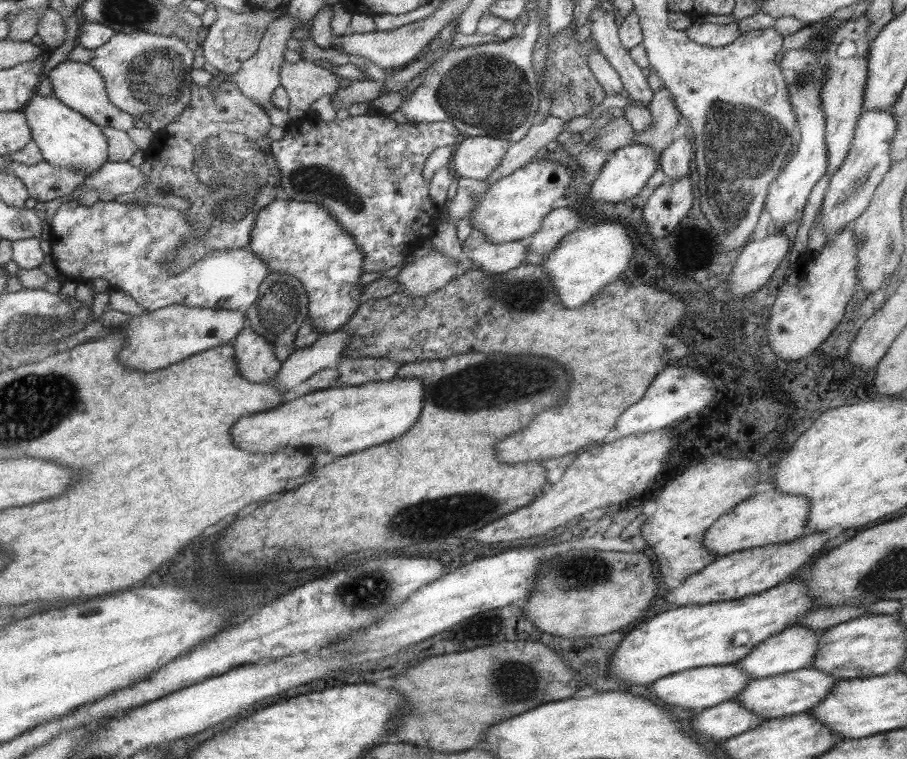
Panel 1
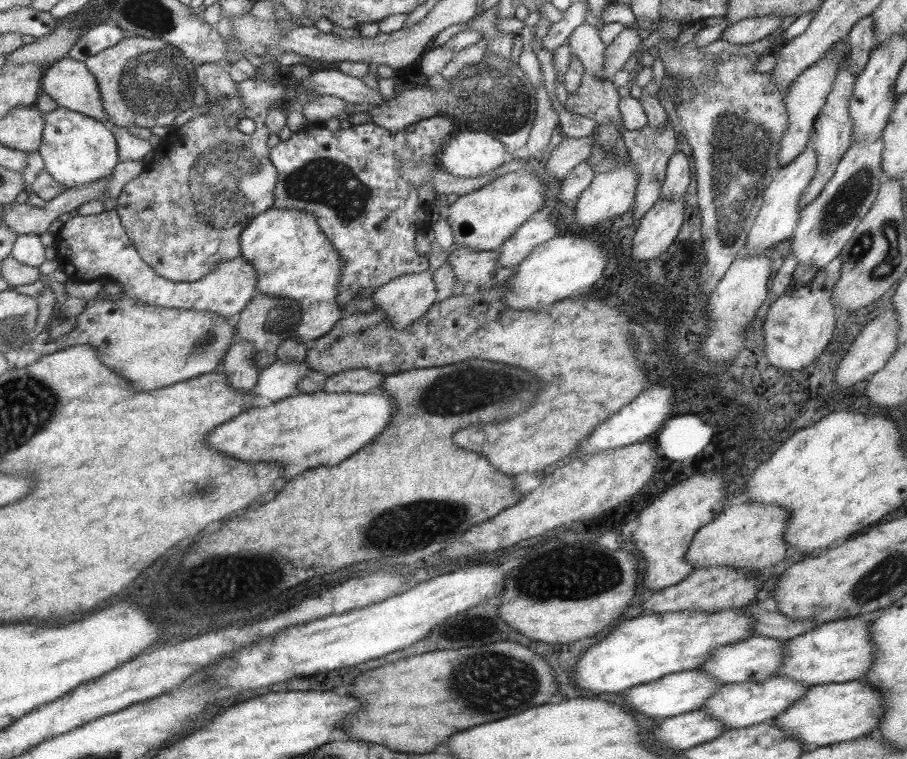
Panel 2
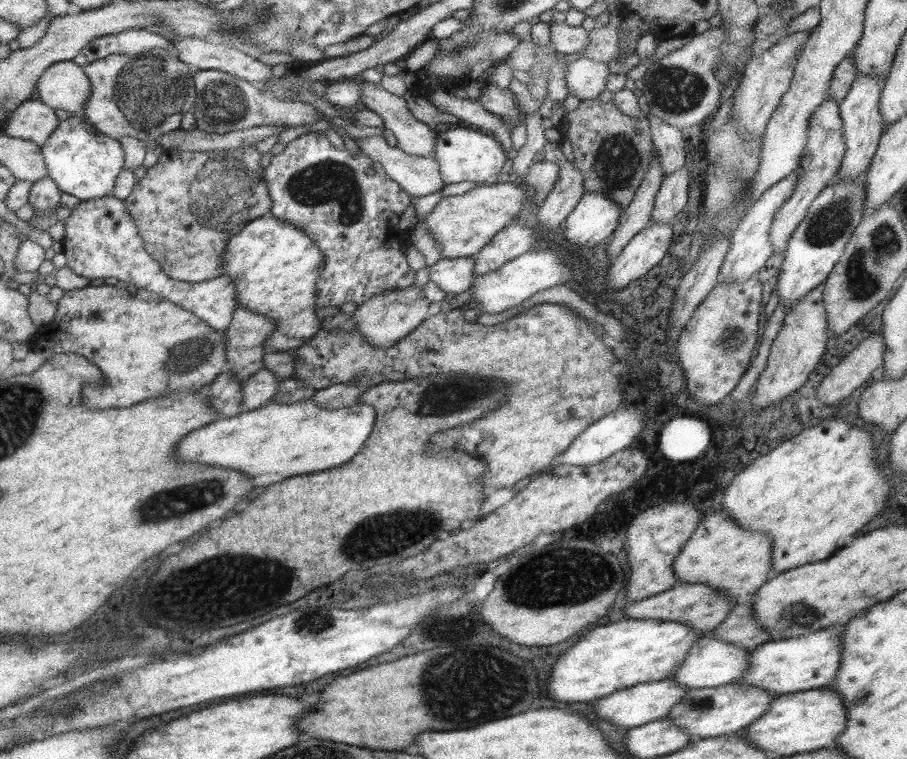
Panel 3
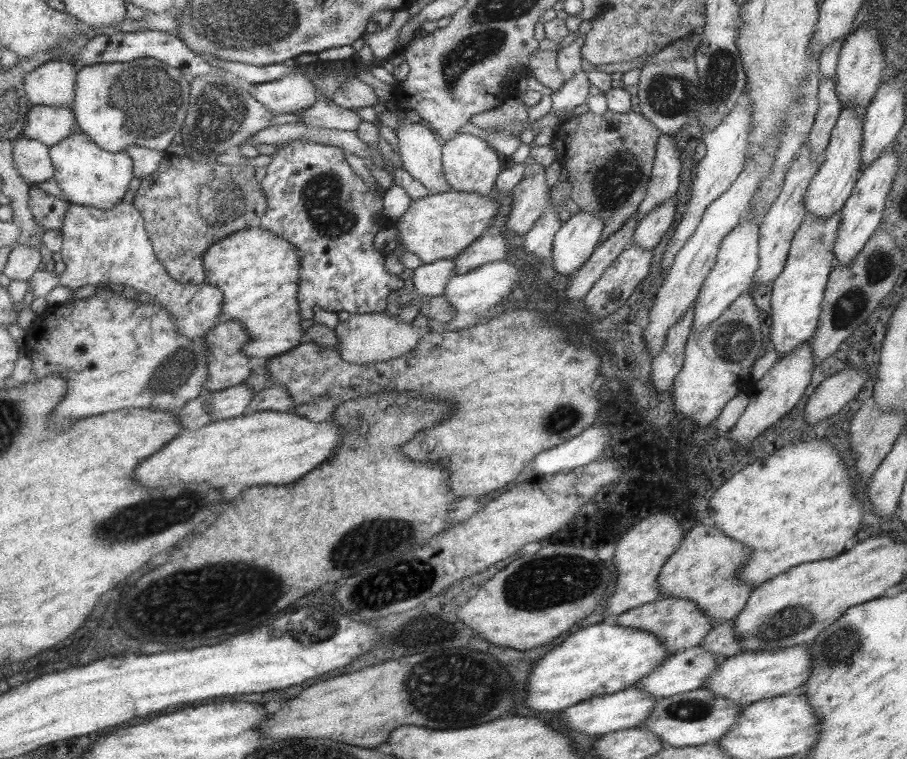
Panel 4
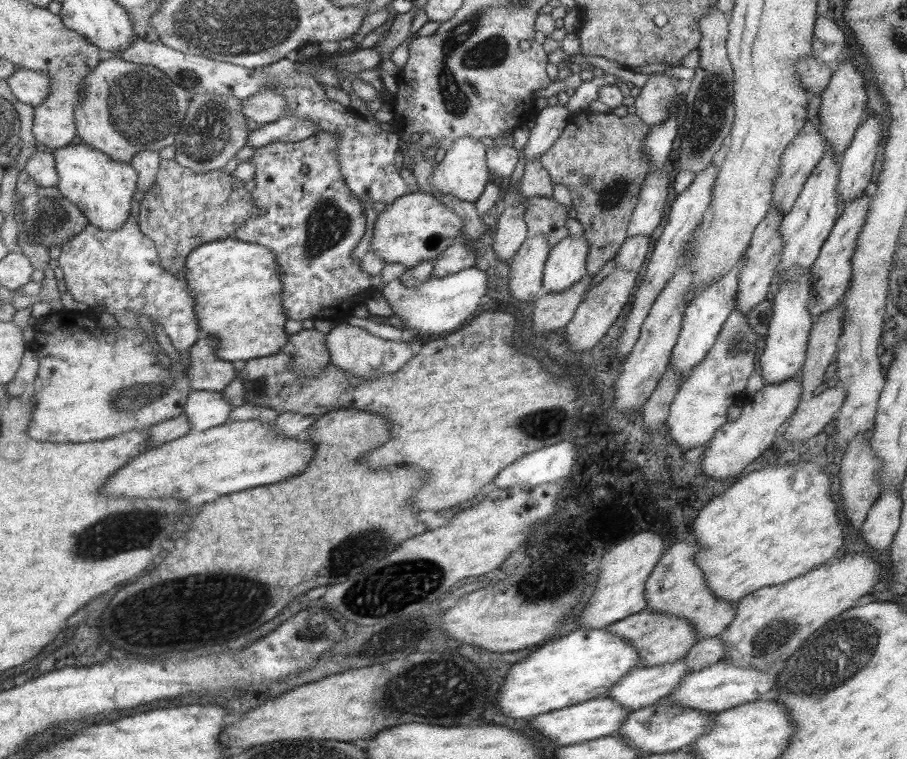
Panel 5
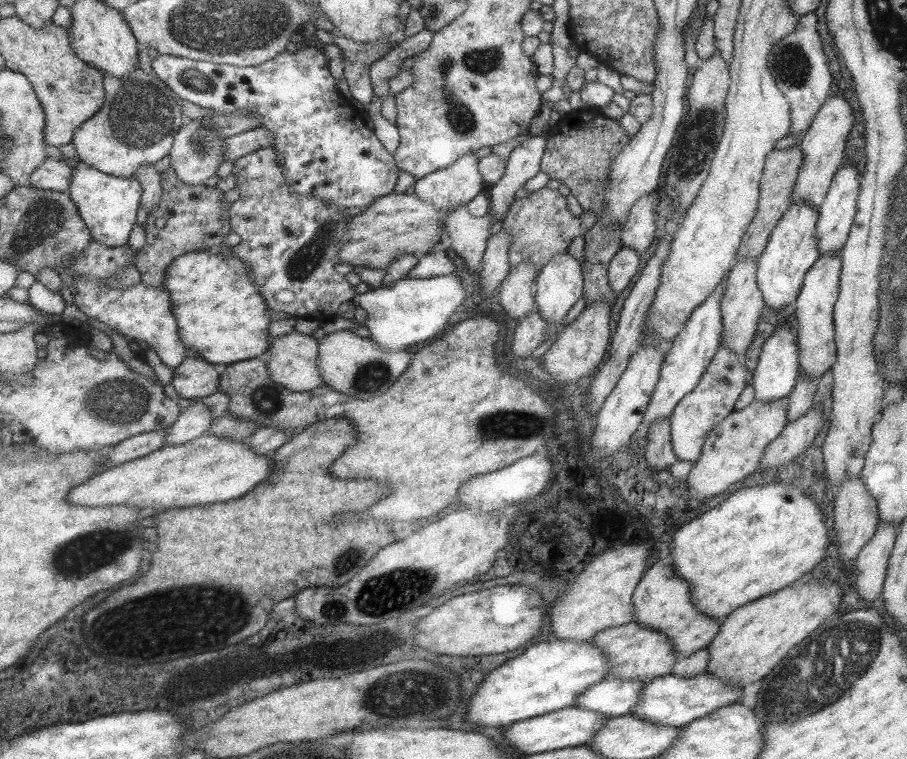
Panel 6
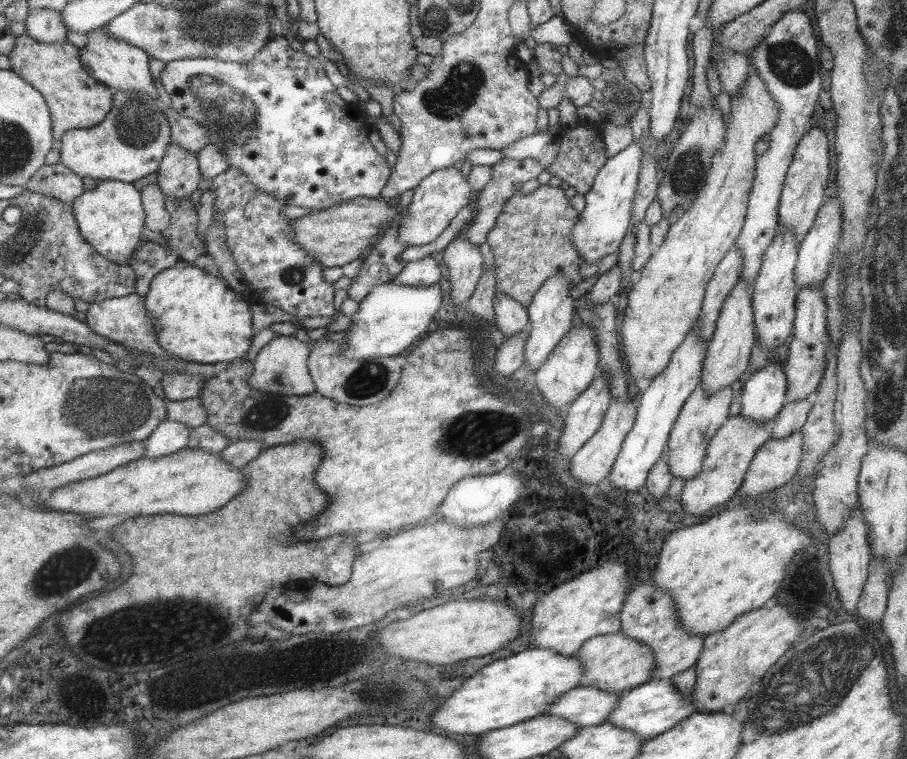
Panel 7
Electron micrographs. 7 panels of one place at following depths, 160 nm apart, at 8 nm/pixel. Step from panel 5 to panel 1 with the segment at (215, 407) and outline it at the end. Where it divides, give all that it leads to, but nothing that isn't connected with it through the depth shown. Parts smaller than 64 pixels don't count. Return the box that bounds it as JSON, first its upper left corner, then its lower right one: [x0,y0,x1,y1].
[271,329,348,391]

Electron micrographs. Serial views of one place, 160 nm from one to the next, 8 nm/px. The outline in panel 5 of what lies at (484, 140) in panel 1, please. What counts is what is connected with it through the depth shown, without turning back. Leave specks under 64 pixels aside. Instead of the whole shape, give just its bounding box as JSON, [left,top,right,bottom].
[430,137,489,203]

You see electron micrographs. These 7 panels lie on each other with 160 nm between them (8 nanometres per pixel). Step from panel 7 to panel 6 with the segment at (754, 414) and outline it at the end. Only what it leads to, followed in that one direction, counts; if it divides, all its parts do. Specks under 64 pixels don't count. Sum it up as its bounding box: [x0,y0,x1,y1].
[751,324,800,402]

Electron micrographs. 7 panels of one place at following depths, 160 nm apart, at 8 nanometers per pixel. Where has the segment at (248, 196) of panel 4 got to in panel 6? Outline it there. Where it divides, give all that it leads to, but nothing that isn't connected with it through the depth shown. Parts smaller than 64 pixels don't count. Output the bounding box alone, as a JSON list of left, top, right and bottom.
[134,167,232,287]

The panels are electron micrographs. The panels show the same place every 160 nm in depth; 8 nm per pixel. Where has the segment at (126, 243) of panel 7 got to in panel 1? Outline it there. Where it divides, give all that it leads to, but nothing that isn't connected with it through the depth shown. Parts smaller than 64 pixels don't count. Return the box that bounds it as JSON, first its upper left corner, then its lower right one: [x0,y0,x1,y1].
[24,94,110,175]

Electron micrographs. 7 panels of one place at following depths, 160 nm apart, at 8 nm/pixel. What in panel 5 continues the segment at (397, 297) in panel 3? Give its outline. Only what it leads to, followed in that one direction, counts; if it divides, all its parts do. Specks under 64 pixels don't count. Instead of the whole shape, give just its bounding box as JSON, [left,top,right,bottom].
[327,322,413,380]

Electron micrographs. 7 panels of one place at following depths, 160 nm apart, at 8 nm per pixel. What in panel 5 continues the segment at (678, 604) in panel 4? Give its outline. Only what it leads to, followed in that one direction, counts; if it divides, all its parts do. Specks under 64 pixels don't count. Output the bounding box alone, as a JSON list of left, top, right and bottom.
[605,609,698,668]

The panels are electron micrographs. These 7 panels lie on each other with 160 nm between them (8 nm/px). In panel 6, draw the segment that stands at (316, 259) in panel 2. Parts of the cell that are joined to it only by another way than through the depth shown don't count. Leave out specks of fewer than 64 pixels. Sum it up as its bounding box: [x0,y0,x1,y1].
[163,248,273,365]

